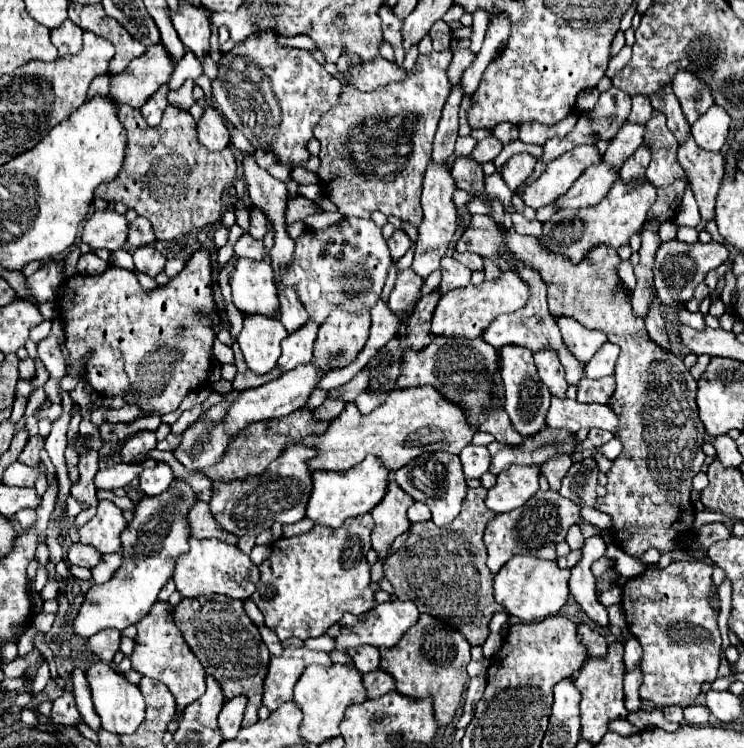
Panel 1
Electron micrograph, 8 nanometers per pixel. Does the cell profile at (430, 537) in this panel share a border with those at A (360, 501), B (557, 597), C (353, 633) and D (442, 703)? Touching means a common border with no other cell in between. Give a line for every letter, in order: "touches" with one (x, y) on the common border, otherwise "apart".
A: apart
B: touches (493, 595)
C: touches (412, 602)
D: touches (449, 625)

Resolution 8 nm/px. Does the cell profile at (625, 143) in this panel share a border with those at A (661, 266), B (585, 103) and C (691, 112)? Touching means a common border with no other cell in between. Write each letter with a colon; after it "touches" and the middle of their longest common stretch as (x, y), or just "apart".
A: apart
B: apart
C: apart

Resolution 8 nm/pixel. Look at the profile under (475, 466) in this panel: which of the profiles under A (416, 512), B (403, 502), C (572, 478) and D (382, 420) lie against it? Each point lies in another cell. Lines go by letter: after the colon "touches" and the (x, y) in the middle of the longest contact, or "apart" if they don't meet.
A: apart
B: apart
C: apart
D: touches (464, 447)

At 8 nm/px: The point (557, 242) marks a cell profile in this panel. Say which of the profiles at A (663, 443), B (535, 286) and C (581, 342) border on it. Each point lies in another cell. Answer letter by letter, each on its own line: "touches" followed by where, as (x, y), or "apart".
A: touches (567, 258)
B: apart
C: apart

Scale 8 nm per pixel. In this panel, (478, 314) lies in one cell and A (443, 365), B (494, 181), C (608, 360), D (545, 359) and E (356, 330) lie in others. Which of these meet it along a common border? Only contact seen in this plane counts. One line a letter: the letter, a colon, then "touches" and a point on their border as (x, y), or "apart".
A: touches (457, 335)
B: apart
C: apart
D: apart
E: apart

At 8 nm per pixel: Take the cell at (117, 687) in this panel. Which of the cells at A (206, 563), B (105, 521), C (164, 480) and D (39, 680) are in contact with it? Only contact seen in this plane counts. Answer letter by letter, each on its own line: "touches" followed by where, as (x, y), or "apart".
A: apart
B: apart
C: apart
D: apart

